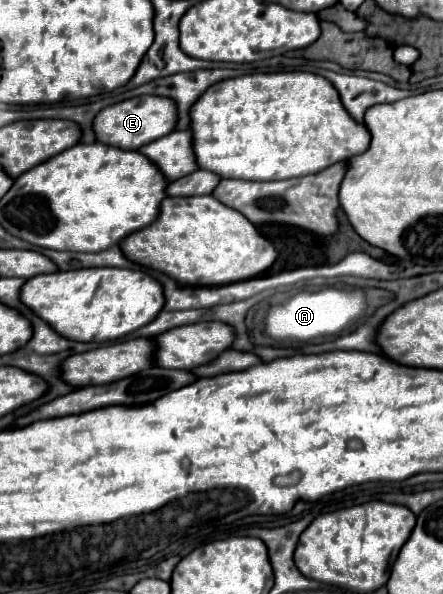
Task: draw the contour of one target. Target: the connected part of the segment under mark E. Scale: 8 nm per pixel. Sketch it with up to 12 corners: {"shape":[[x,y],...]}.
{"shape":[[151,94],[101,110],[97,140],[123,150],[175,130],[175,102]]}

